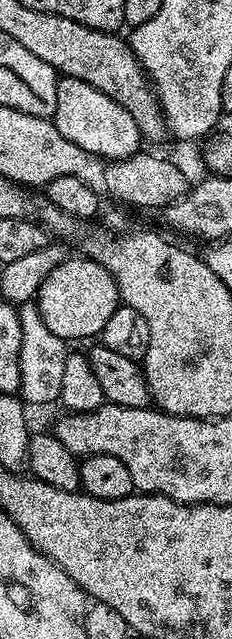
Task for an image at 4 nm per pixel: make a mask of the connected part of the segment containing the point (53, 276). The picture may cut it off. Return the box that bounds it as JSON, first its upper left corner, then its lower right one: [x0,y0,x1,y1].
[34,256,121,340]

